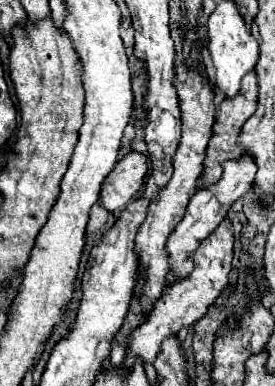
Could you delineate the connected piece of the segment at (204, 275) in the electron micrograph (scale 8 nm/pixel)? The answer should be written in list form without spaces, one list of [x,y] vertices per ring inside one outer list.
[[[225,218],[217,226],[217,230],[213,230],[213,234],[209,234],[209,238],[205,238],[205,242],[201,242],[201,246],[193,252],[193,272],[189,274],[189,278],[181,278],[181,282],[173,282],[173,286],[169,286],[163,292],[163,296],[155,302],[155,308],[149,314],[147,322],[133,332],[133,342],[127,348],[125,366],[129,366],[129,358],[141,358],[143,362],[153,364],[155,356],[159,354],[161,342],[167,336],[201,320],[207,308],[217,300],[217,296],[227,286],[231,260],[233,260],[233,226],[231,220]]]

